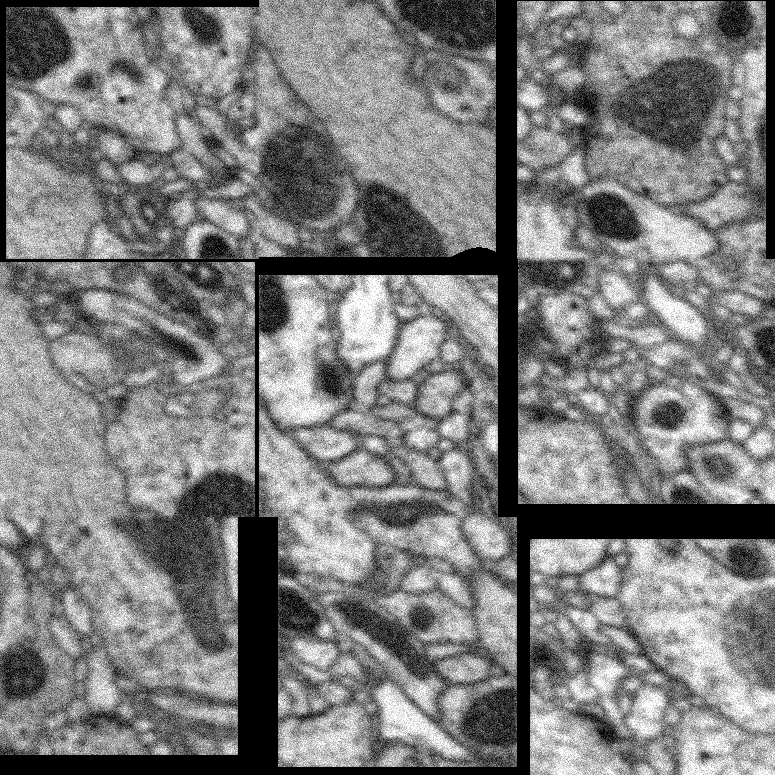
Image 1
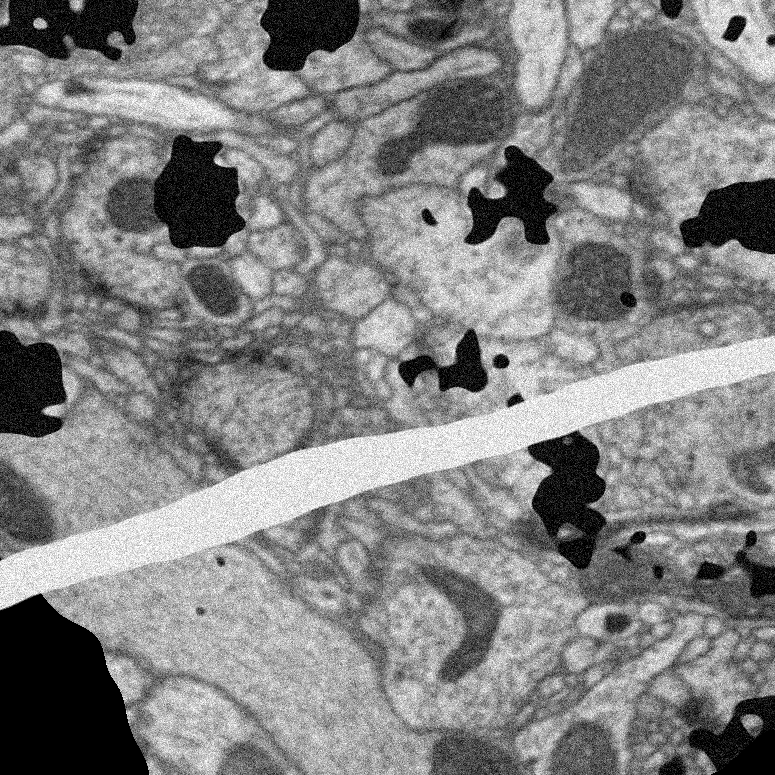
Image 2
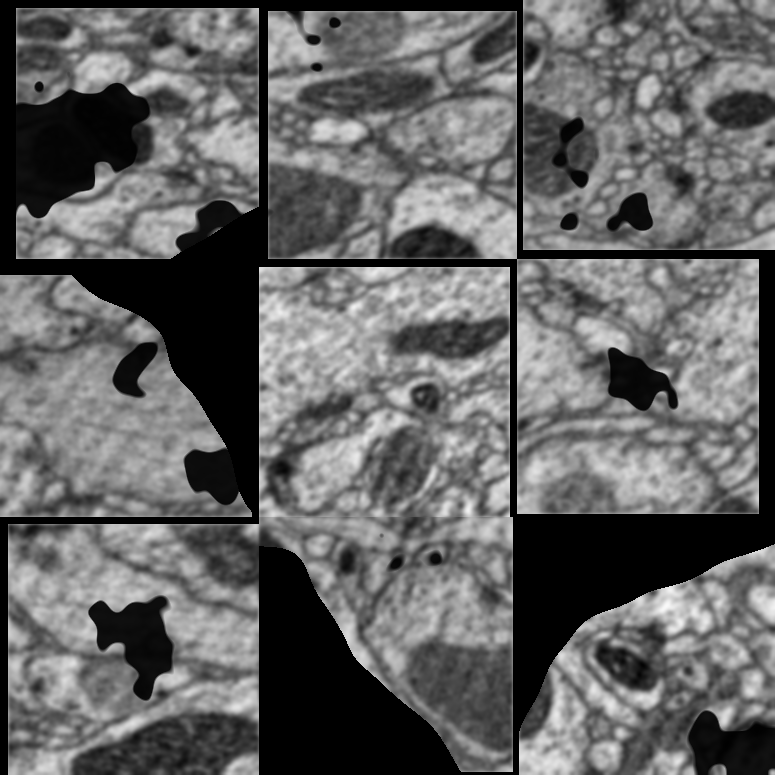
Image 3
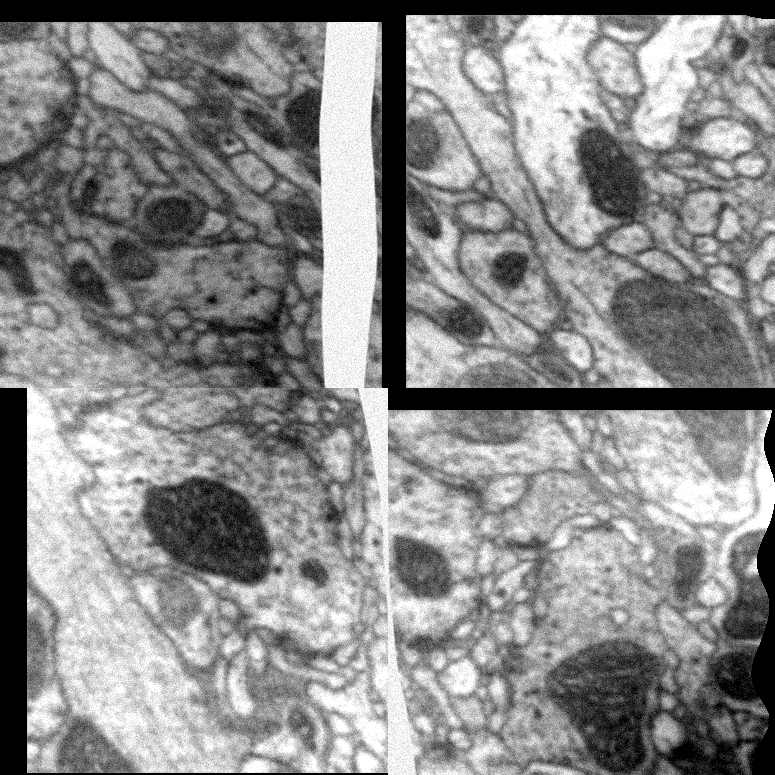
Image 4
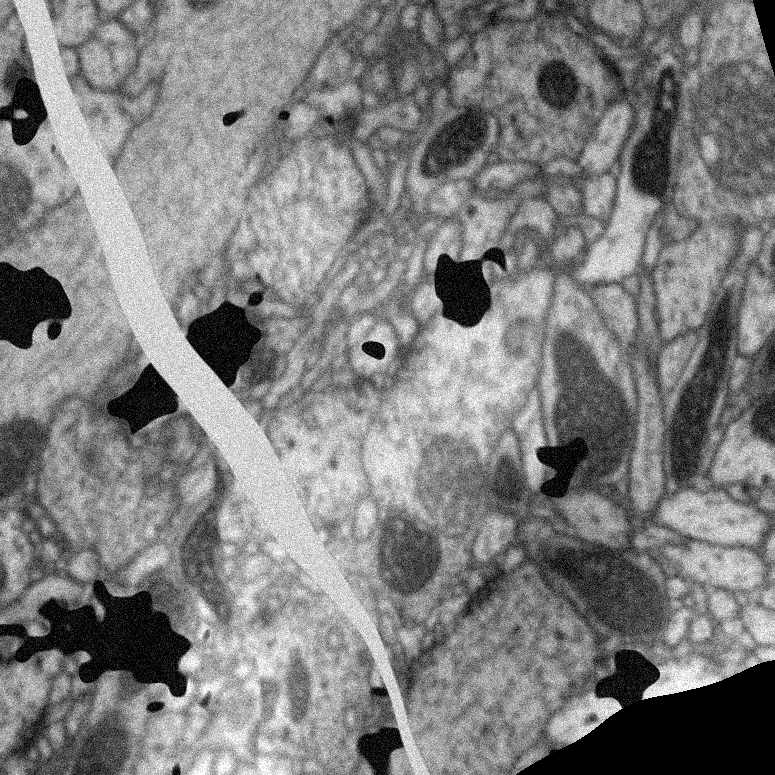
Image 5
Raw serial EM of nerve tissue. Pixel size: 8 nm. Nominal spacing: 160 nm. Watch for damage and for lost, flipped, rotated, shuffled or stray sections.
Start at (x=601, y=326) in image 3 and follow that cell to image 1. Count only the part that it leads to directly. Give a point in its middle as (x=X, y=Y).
(x=646, y=722)

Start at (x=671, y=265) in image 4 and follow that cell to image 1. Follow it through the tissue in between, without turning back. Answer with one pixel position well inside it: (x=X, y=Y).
(x=360, y=470)

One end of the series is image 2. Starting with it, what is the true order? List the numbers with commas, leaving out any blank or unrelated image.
2, 5, 1, 4, 3

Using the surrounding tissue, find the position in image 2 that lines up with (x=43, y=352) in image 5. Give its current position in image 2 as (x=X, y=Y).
(x=373, y=726)

